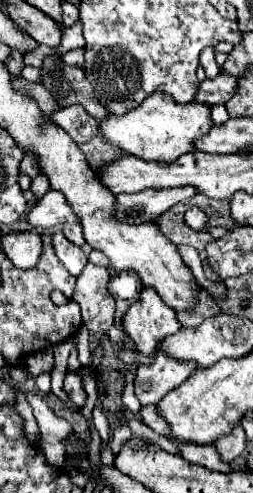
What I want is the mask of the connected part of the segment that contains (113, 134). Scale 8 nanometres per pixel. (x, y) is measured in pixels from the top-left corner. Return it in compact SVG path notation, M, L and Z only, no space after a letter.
M167 93L149 95L137 109L131 109L125 115L109 115L99 123L99 131L105 141L123 149L125 153L143 159L143 161L175 161L179 155L193 151L193 143L201 139L211 129L211 109L203 103L175 103Z

